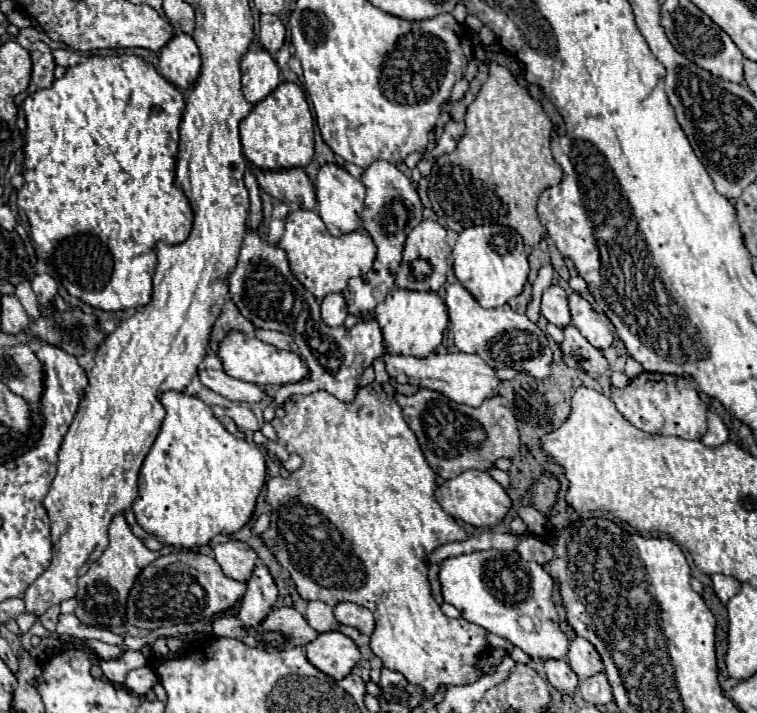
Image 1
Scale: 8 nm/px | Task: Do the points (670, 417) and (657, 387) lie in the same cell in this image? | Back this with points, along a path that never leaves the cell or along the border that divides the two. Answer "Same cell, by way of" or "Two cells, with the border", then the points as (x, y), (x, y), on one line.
Same cell, by way of (660, 404)

